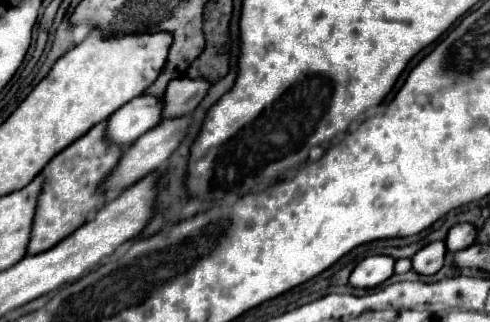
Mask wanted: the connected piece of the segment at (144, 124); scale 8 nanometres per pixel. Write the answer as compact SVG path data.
M142 94L122 108L118 108L108 120L108 140L116 144L132 144L144 132L160 122L164 100Z

